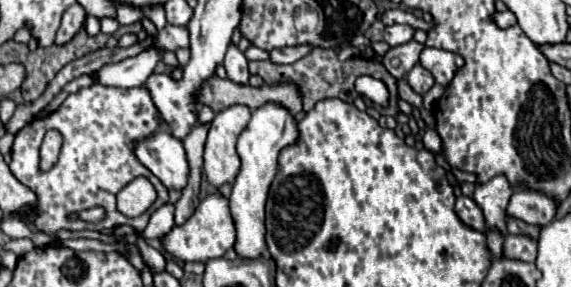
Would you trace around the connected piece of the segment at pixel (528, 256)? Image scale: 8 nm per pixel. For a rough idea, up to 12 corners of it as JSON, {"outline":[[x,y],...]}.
{"outline":[[506,235],[502,251],[508,259],[534,263],[536,241]]}

